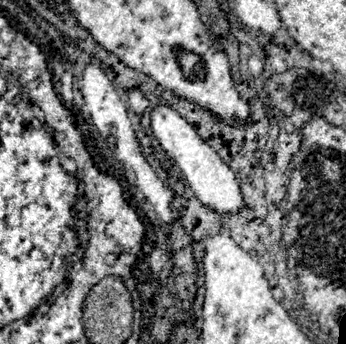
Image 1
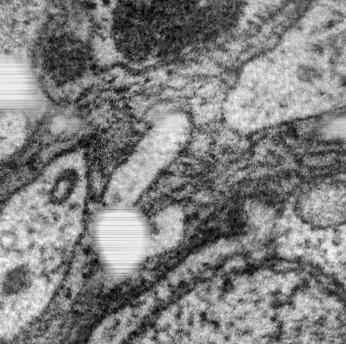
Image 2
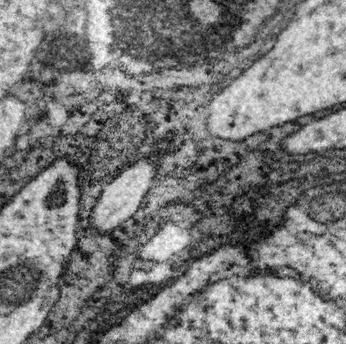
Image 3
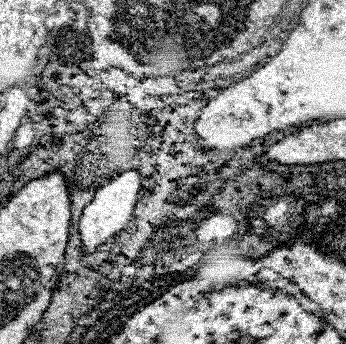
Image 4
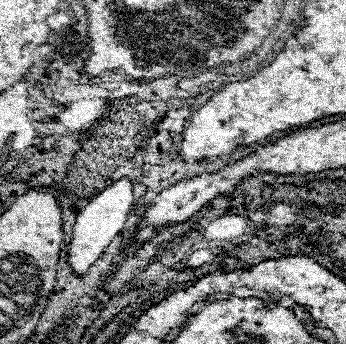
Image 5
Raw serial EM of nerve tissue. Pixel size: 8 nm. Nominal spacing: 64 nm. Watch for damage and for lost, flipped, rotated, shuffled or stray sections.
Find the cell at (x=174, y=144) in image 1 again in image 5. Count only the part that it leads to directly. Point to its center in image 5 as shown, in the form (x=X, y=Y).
(x=105, y=217)

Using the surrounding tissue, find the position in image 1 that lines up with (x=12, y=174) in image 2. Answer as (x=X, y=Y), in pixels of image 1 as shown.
(x=212, y=9)

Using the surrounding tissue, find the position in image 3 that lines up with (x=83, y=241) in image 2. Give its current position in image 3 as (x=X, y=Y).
(x=81, y=247)

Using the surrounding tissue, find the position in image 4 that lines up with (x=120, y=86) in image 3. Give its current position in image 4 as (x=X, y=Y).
(x=123, y=84)

